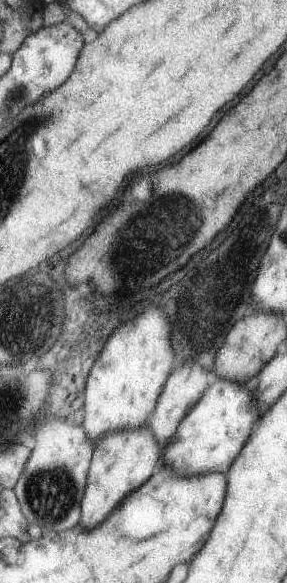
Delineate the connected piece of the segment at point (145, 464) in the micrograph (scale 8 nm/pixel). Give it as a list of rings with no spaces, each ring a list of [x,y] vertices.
[[[146,423],[131,429],[107,432],[96,440],[87,470],[79,525],[85,529],[94,528],[106,519],[129,492],[135,491],[152,476],[152,468],[158,462],[160,454],[158,443],[155,443],[152,431]]]

